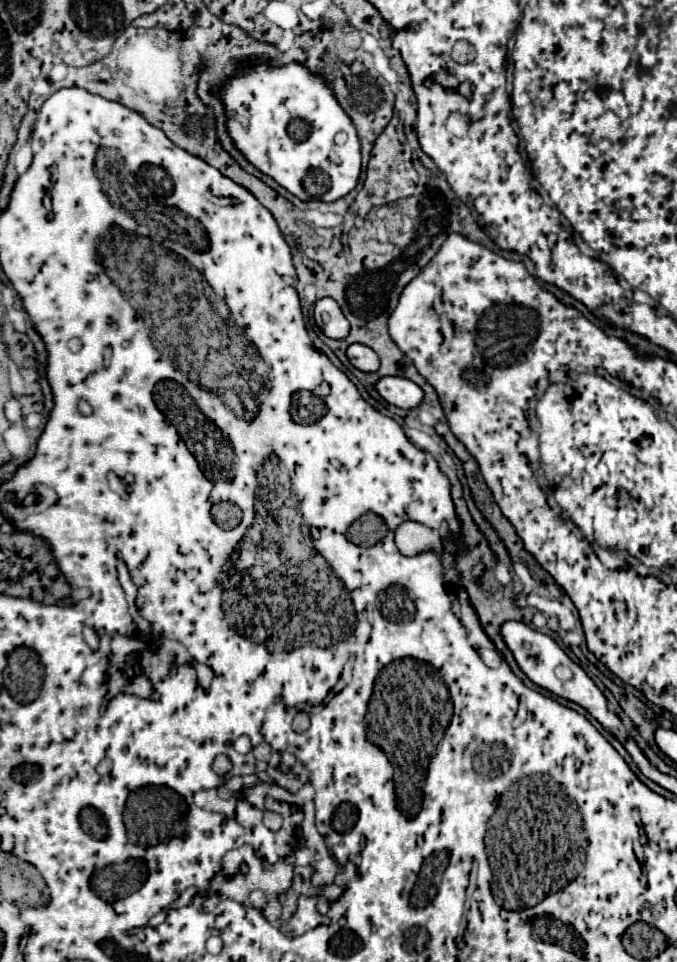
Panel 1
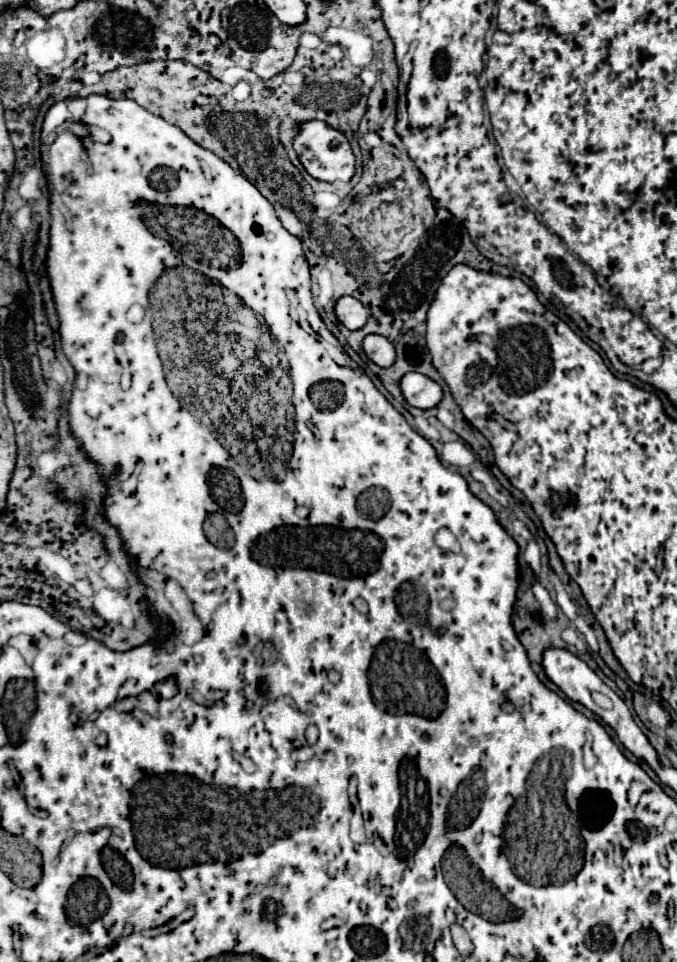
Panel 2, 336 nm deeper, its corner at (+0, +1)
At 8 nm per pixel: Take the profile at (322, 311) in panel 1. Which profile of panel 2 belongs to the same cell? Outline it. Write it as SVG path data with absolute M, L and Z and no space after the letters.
M342 296L336 304L336 316L348 330L358 330L368 320L368 310L354 296Z

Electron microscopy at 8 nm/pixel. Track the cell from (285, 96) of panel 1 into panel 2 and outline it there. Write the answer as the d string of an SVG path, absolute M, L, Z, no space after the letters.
M312 120L312 122L304 122L298 130L298 136L294 140L294 148L298 152L300 162L304 164L306 172L310 176L314 176L316 180L324 180L324 182L350 182L350 178L354 176L354 154L350 150L348 140L344 138L342 132L330 128L328 124L320 122L320 120Z

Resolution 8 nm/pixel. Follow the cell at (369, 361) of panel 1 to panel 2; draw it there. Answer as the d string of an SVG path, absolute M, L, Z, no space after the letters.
M368 334L364 338L364 352L380 368L390 368L396 360L394 344L380 334Z

